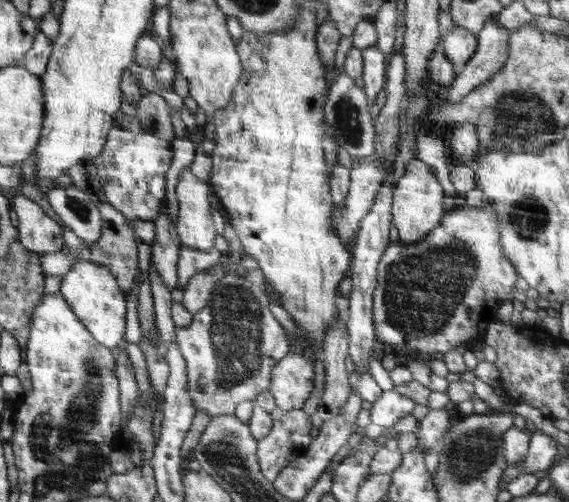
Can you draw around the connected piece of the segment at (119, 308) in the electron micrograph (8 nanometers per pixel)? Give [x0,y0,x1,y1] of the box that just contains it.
[59,259,125,350]

